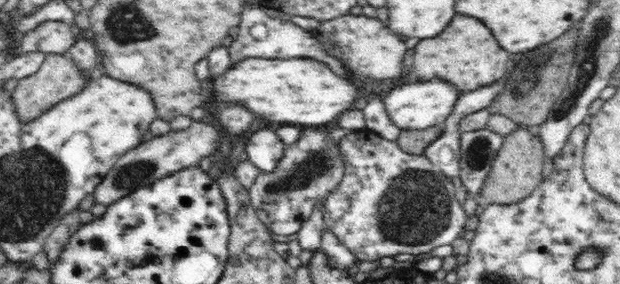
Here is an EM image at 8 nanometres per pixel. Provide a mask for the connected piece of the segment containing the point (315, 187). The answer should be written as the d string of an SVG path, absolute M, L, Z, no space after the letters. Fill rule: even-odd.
M306 130L300 132L300 138L284 149L280 162L272 172L260 173L254 184L248 189L251 205L257 217L276 234L296 234L303 222L306 222L319 202L324 206L329 192L336 191L345 175L345 156L338 154L338 146L328 142L326 132L320 130Z

